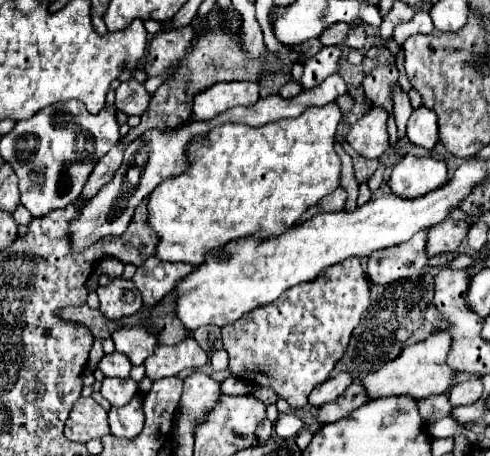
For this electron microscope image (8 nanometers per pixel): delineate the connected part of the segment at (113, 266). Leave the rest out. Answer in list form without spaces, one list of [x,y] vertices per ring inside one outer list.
[[[107,257],[100,261],[98,268],[95,270],[95,274],[100,276],[101,274],[107,274],[112,280],[116,277],[121,277],[121,262],[117,258]]]

